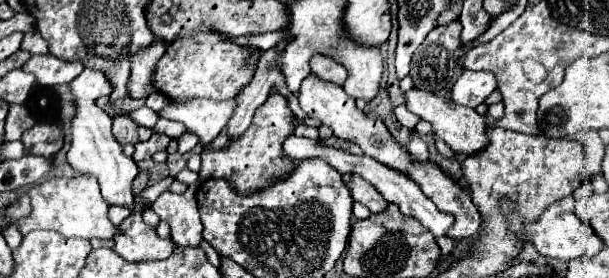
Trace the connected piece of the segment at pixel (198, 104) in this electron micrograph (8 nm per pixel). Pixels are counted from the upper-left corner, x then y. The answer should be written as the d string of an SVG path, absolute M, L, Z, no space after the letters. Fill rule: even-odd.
M190 98L190 102L170 102L160 116L182 122L202 140L202 144L206 144L224 128L224 122L228 122L232 112L234 100L212 102L206 98Z

